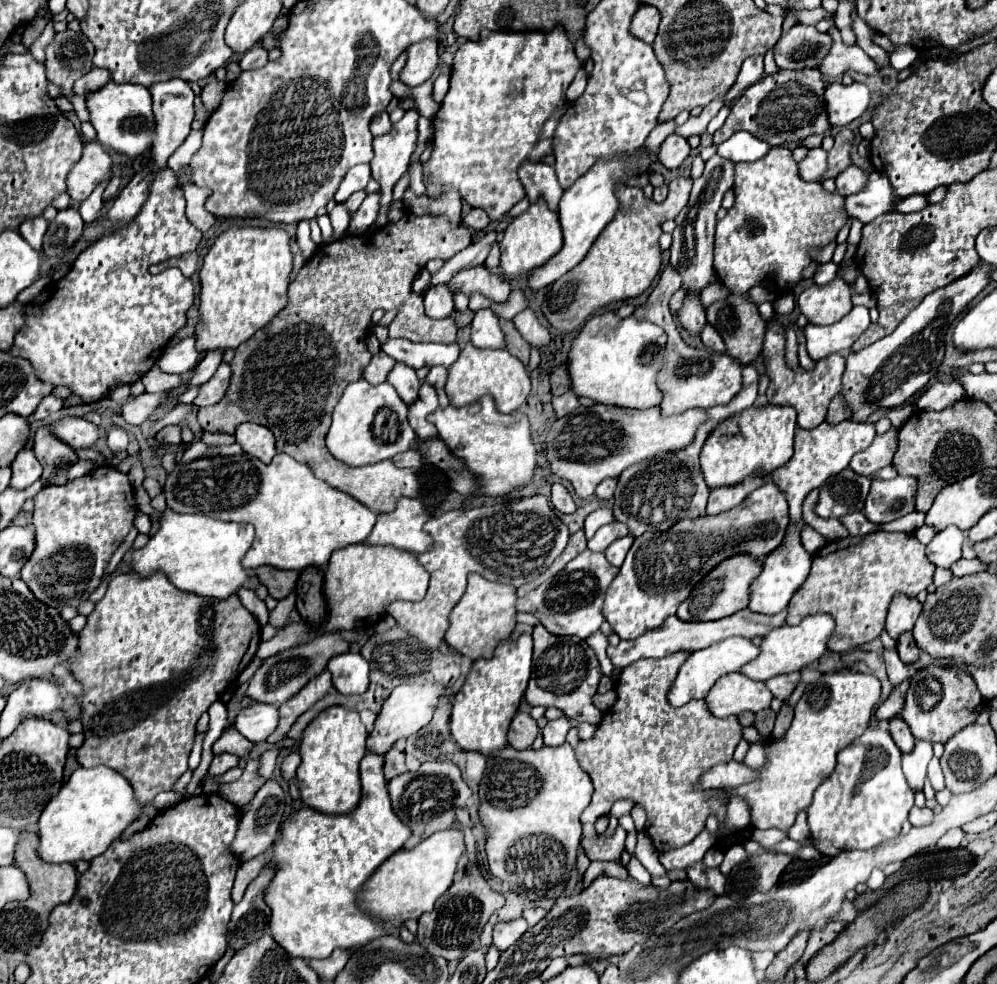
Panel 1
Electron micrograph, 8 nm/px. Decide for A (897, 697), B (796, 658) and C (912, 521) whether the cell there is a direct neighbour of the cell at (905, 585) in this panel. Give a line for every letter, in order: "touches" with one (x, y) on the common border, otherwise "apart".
A: apart
B: touches (817, 613)
C: touches (896, 531)

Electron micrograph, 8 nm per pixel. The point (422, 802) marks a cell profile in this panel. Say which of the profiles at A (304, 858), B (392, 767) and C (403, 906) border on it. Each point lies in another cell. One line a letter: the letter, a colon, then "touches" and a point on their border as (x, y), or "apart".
A: touches (398, 816)
B: touches (397, 775)
C: touches (428, 837)

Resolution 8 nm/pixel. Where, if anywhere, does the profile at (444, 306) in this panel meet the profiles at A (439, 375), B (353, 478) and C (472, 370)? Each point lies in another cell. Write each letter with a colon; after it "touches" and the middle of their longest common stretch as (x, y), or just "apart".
A: apart
B: touches (428, 315)
C: apart

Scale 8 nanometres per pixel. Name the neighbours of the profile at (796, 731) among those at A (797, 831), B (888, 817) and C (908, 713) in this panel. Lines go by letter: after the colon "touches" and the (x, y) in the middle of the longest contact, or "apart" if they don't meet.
A: touches (795, 819)
B: touches (835, 765)
C: apart

